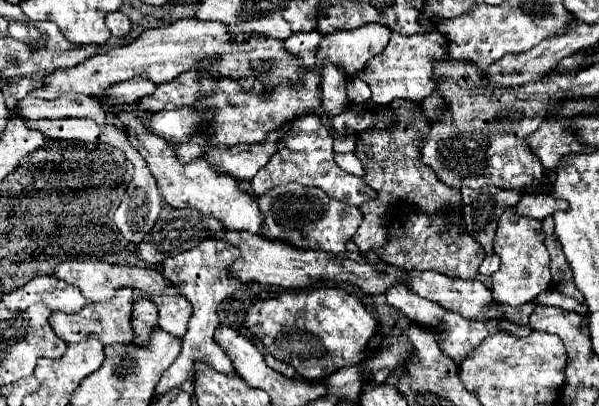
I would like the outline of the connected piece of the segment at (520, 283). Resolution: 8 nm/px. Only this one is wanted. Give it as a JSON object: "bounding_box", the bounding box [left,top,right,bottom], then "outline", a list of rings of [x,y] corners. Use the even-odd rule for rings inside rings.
{"bounding_box":[491,208,551,306],"outline":[[[509,208],[507,212],[503,212],[503,216],[499,220],[493,246],[501,258],[501,268],[491,276],[491,282],[493,282],[491,292],[499,304],[521,306],[521,304],[535,300],[541,292],[545,292],[549,288],[549,282],[551,282],[549,252],[543,244],[541,222],[523,218],[519,214],[515,214],[513,208]]]}

